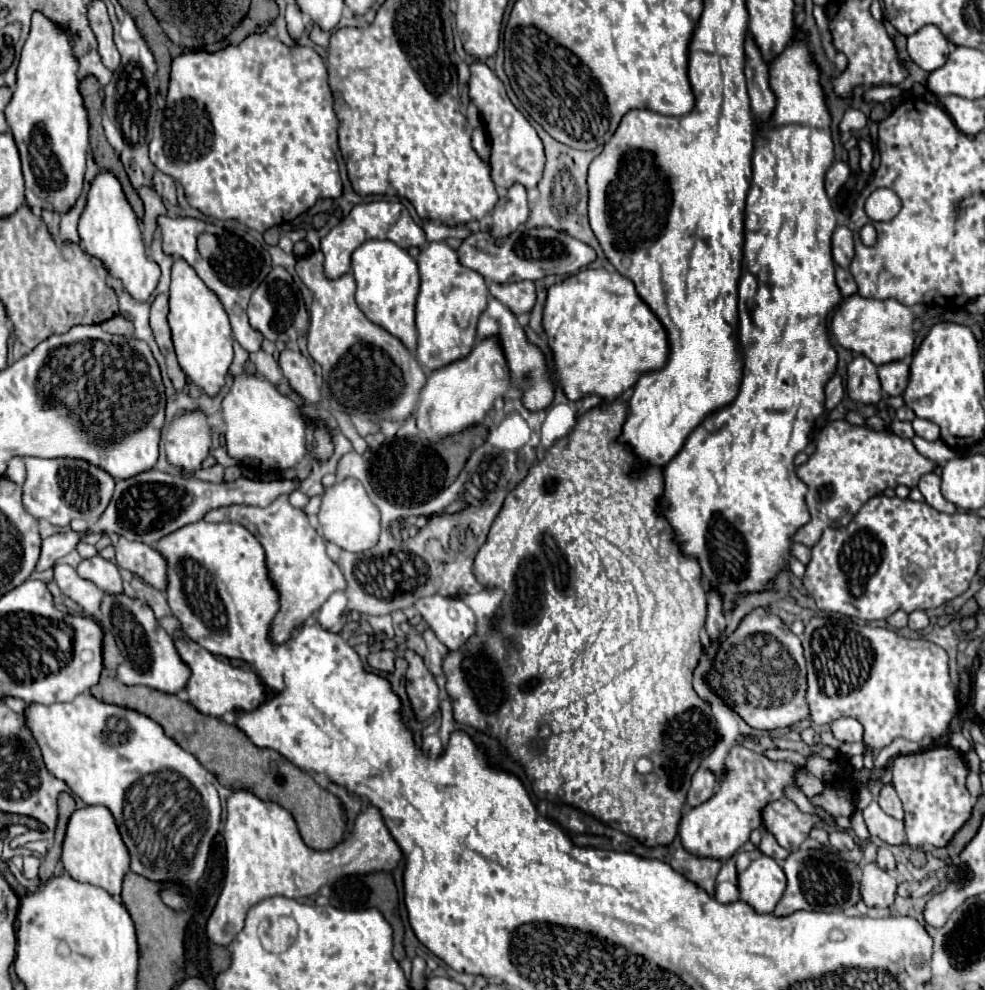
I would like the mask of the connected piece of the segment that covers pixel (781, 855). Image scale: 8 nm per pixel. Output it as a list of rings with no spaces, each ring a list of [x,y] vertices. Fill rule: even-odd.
[[[761,824],[761,832],[763,832],[763,838],[761,838],[759,850],[761,850],[763,854],[771,856],[771,858],[773,858],[773,860],[777,860],[777,862],[783,862],[783,860],[789,856],[789,852],[777,844],[775,836],[773,836],[771,832],[767,832],[767,828],[765,828],[763,824]]]

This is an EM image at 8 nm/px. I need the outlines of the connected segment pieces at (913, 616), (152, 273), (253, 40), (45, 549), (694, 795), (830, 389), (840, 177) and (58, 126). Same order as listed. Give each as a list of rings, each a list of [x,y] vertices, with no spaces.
[[[917,610],[917,612],[911,612],[911,614],[909,614],[909,624],[907,624],[907,626],[909,626],[911,630],[923,630],[927,624],[929,624],[929,618],[927,618],[925,612]]]
[[[101,170],[91,184],[89,200],[79,220],[79,238],[79,246],[87,254],[99,258],[109,276],[121,280],[125,292],[129,292],[135,302],[149,300],[159,282],[161,270],[151,258],[145,256],[145,244],[141,240],[137,216],[133,214],[133,208],[129,206],[119,180],[107,170]]]
[[[251,34],[239,46],[227,46],[225,50],[219,50],[215,54],[187,52],[173,60],[167,106],[157,116],[153,138],[149,142],[149,158],[163,174],[181,182],[187,202],[199,212],[203,212],[205,216],[219,218],[219,220],[237,220],[257,232],[265,232],[271,226],[289,223],[299,214],[307,212],[319,198],[339,198],[341,196],[343,186],[341,186],[339,168],[335,160],[335,152],[339,148],[337,146],[337,126],[339,126],[339,120],[333,112],[333,96],[327,84],[327,68],[321,56],[315,50],[305,48],[305,46],[295,46],[295,48],[285,46],[279,40],[269,38],[267,34]]]
[[[69,530],[69,532],[63,532],[63,534],[55,534],[51,538],[45,538],[43,546],[41,546],[41,558],[37,562],[37,572],[53,568],[53,564],[59,558],[63,558],[65,554],[75,550],[79,540],[81,540],[81,534],[77,534],[75,530]]]
[[[697,770],[691,780],[691,788],[687,792],[687,804],[691,808],[701,806],[717,792],[717,778],[711,770]]]
[[[833,376],[825,386],[825,410],[833,410],[843,398],[843,384],[839,376]]]
[[[833,162],[833,166],[827,170],[827,176],[825,176],[825,190],[831,200],[837,198],[847,178],[849,178],[849,166],[845,162]]]
[[[35,12],[29,38],[21,52],[13,98],[5,108],[7,124],[21,154],[25,202],[33,212],[51,210],[65,214],[75,206],[83,190],[89,122],[79,94],[77,60],[71,54],[71,44],[73,34]]]

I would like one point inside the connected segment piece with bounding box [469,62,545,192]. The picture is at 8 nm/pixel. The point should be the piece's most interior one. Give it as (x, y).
(517, 157)

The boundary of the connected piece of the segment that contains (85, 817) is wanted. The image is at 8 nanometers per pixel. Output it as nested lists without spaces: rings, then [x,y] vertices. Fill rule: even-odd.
[[[85,806],[73,812],[63,842],[61,862],[73,880],[99,886],[113,898],[119,898],[123,876],[129,872],[129,852],[125,850],[115,820],[105,806]]]

